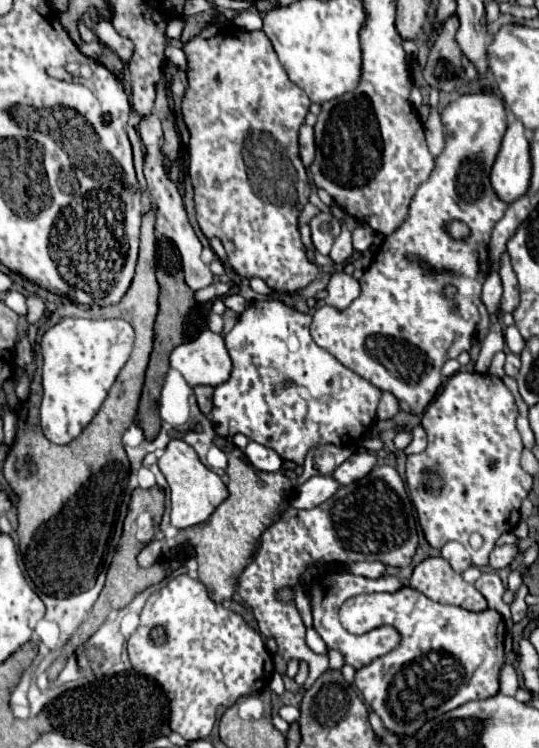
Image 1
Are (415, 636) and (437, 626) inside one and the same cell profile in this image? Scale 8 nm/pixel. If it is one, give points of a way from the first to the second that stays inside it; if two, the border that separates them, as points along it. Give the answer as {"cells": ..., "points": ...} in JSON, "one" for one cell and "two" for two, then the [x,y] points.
{"cells":"one","points":[[426,627]]}

